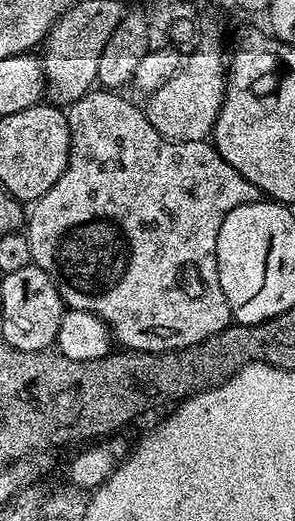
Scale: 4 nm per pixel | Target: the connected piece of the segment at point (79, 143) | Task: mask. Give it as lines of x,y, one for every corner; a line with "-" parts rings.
93,88
87,94
82,95
76,102
67,107
68,127
70,128
70,156
62,176
58,176
58,184
50,188
38,201
31,203
26,214
26,233
30,240
30,252
35,266
42,268
52,278
60,293
65,307
70,310
92,312
98,316
112,331
113,339
125,350
137,350
138,352
154,352
161,354
167,350
181,350
190,348
218,332
222,332
227,326
233,325
234,319
230,312
230,304
222,292
222,284
218,280
218,260
216,249
218,248
218,232
222,228
222,220
234,208
242,204
261,201
260,189
242,172
230,168
226,160
216,151
211,141
202,142
169,142
162,137
150,124
147,113
140,110
125,95
103,88

